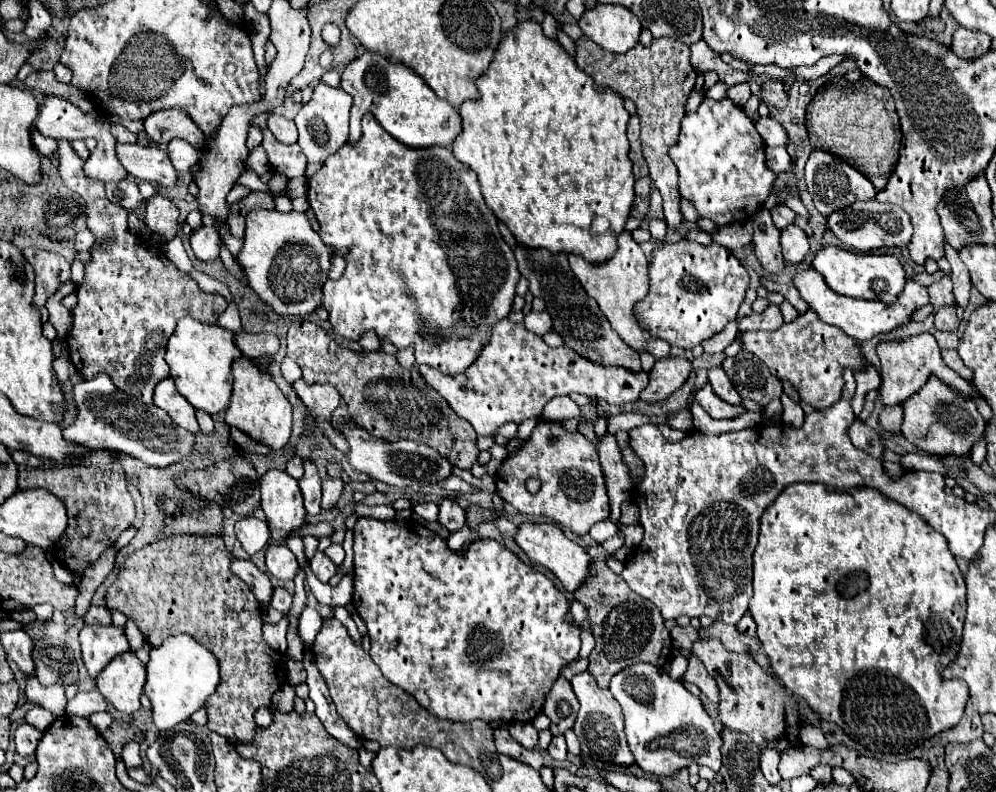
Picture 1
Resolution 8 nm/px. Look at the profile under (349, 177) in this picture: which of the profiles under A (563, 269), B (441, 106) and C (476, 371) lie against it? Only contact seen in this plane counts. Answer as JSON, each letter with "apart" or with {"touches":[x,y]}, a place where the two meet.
{"A":{"touches":[516,263]},"B":{"touches":[395,137]},"C":{"touches":[472,362]}}

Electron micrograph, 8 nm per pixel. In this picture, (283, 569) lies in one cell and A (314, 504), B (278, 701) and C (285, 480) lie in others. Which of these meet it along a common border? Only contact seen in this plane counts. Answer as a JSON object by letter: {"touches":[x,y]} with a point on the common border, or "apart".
{"A":"apart","B":"apart","C":{"touches":[277,544]}}

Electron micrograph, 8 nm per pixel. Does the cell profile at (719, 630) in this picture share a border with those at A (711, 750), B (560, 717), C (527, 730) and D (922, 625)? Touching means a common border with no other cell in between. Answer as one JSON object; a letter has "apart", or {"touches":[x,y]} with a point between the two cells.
{"A":"apart","B":"apart","C":"apart","D":{"touches":[760,642]}}

